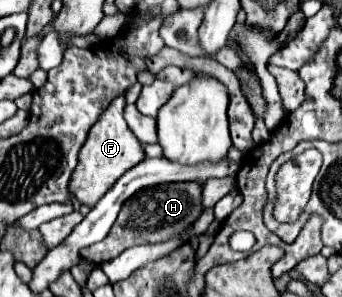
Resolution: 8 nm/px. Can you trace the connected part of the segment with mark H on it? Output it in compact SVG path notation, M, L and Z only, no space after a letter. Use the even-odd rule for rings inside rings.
M197 182L159 184L159 186L153 186L153 188L139 190L135 196L131 196L123 204L119 218L113 224L107 238L93 244L93 246L81 248L81 258L95 262L95 264L109 262L131 246L169 240L177 232L191 226L199 216L201 216L201 184L197 184ZM145 204L147 204L147 208L145 208Z

